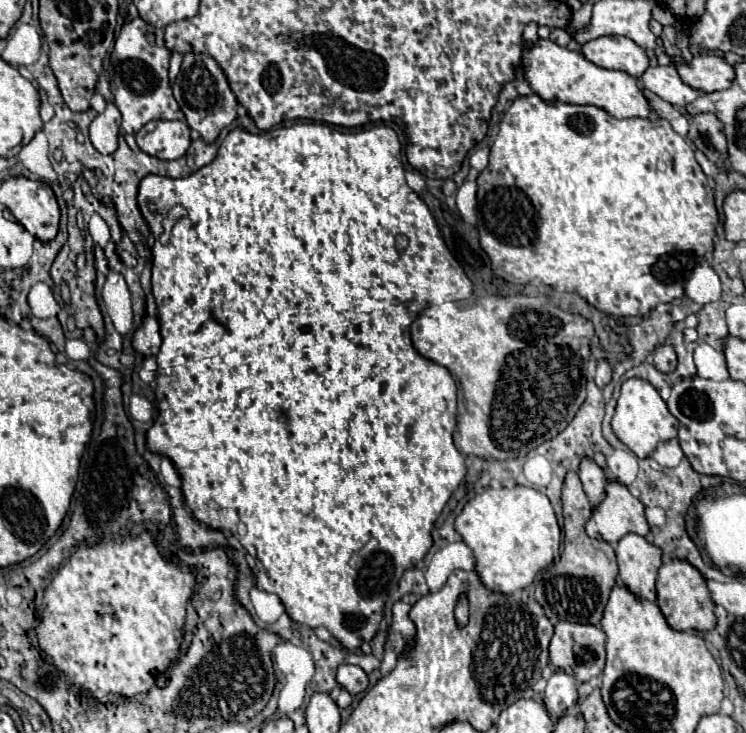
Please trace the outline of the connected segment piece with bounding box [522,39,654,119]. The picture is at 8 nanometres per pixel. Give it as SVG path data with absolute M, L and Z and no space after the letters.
M540 39L534 43L532 51L522 53L522 65L526 65L526 79L530 81L536 95L544 101L554 103L572 103L572 105L594 105L604 109L612 117L644 117L650 119L654 115L652 105L644 97L636 79L624 71L608 71L596 67L588 59L584 59L578 51L568 51L552 43L550 39Z

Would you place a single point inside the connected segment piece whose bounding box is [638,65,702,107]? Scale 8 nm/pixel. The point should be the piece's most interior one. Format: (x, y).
(664, 81)

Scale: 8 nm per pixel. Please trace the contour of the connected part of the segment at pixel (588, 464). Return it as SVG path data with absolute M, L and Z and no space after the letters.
M582 457L580 461L580 469L578 469L578 475L580 475L580 481L582 481L582 487L590 499L592 505L600 503L602 497L604 497L604 471L594 463L592 457Z

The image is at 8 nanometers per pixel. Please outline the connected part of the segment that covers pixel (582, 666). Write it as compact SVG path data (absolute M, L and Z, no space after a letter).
M558 621L554 627L554 635L550 641L550 663L564 669L568 675L572 675L578 683L590 681L592 677L602 675L604 671L604 631L596 625L588 623L570 623L570 621Z

